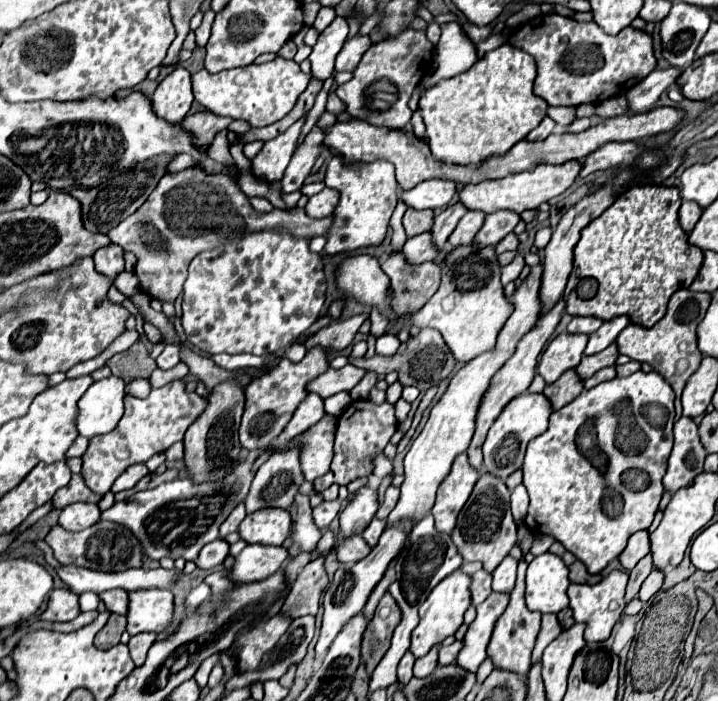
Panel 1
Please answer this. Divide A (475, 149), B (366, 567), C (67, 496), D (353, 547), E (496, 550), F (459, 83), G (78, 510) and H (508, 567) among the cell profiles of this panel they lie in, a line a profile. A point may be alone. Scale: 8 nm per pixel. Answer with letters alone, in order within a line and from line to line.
A F
B
C
D
E
G
H

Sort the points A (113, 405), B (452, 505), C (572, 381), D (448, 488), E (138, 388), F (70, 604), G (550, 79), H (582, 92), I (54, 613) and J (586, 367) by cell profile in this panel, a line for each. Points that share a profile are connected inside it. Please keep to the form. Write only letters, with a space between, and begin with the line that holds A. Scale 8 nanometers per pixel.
A
B D
C
E
F I
G H
J

